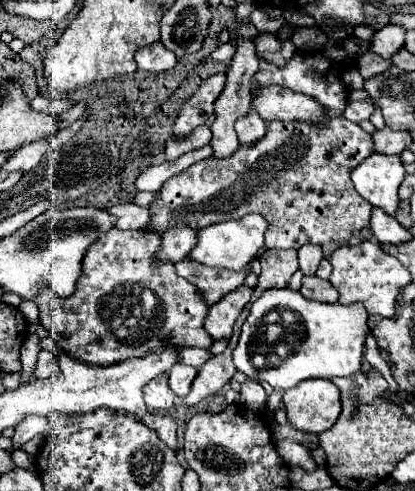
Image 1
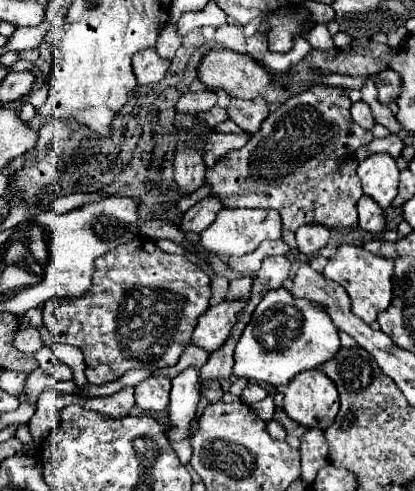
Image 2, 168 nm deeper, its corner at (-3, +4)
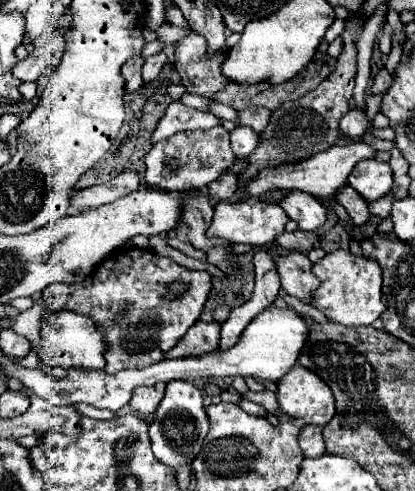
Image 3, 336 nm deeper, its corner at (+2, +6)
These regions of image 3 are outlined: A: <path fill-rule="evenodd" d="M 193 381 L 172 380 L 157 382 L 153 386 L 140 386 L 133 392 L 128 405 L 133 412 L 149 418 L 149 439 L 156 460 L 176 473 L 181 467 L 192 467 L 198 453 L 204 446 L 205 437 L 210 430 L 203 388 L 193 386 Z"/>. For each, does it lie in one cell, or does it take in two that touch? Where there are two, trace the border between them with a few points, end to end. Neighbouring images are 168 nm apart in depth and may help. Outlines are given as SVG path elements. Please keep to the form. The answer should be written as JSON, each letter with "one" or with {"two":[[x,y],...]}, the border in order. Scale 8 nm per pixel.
{"A":{"two":[[166,383],[163,397],[150,418]]}}

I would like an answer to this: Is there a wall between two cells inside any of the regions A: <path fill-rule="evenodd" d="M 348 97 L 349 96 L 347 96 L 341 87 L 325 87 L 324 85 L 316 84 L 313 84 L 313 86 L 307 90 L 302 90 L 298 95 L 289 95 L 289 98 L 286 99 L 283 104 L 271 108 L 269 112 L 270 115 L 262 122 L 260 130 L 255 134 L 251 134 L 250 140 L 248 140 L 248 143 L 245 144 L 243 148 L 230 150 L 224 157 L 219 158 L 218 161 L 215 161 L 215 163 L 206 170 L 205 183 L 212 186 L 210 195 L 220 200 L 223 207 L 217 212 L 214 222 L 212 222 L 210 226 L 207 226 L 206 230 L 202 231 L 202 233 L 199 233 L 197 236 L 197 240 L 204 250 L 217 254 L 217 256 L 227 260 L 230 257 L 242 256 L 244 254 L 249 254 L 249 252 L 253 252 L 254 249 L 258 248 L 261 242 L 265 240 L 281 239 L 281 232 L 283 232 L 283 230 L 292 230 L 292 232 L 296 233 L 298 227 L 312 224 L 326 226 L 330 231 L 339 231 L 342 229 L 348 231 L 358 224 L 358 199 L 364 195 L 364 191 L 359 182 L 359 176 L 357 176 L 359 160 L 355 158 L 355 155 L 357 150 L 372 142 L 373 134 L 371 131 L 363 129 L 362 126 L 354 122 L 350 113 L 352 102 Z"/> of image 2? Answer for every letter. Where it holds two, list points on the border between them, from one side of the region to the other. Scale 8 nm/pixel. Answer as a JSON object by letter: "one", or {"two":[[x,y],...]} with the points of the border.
{"A":{"two":[[222,207],[262,207],[275,209],[279,213],[282,230]]}}

